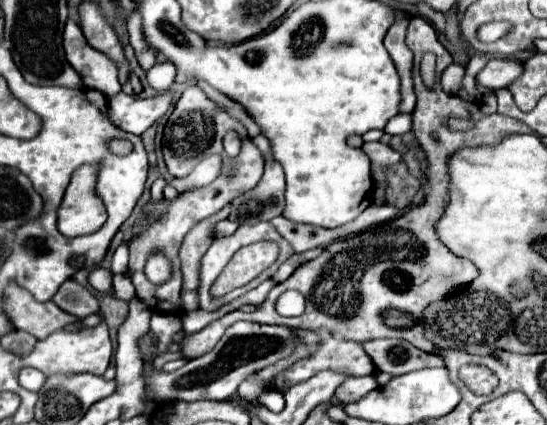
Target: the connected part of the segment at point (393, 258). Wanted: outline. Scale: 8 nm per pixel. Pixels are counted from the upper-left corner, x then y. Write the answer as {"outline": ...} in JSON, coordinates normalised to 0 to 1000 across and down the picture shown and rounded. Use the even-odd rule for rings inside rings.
{"outline":[[[755,38],[744,71],[744,108],[759,127],[755,141],[755,184],[759,184],[759,221],[762,221],[762,249],[755,259],[755,315],[766,329],[773,358],[781,362],[784,381],[784,409],[781,409],[781,456],[777,475],[770,475],[762,489],[740,499],[737,508],[722,513],[718,522],[704,522],[693,532],[682,532],[671,546],[638,555],[631,565],[616,565],[601,574],[590,598],[569,616],[558,616],[547,626],[521,664],[506,668],[481,720],[463,739],[441,739],[422,734],[367,781],[338,786],[327,800],[331,838],[338,847],[367,838],[367,828],[382,828],[404,786],[433,753],[455,753],[473,762],[521,762],[532,772],[554,772],[570,776],[587,795],[587,814],[569,842],[547,847],[539,861],[521,871],[503,894],[503,918],[521,922],[536,904],[547,904],[550,894],[569,889],[572,880],[587,871],[634,871],[638,885],[664,885],[664,880],[686,880],[686,856],[675,847],[671,828],[664,824],[667,800],[737,795],[748,800],[755,814],[795,828],[795,814],[788,800],[777,795],[777,767],[773,767],[773,729],[799,706],[817,701],[817,692],[835,692],[850,678],[850,668],[861,668],[865,654],[872,654],[872,626],[843,602],[832,602],[806,574],[795,522],[814,504],[814,480],[821,475],[821,367],[843,348],[872,344],[872,339],[909,339],[931,315],[967,315],[971,301],[949,282],[938,282],[931,273],[916,268],[881,268],[872,240],[850,240],[839,226],[814,221],[806,212],[806,198],[799,193],[792,212],[784,212],[770,179],[766,179],[766,146],[777,122],[795,122],[799,132],[799,179],[828,151],[828,132],[810,113],[810,104],[799,89],[795,66],[766,42]],[[817,278],[846,278],[865,282],[868,296],[854,311],[832,311],[814,296]],[[748,602],[766,602],[766,612],[751,612]],[[521,682],[547,682],[561,706],[558,739],[543,748],[517,748],[503,734],[503,711]],[[660,692],[660,720],[656,729],[638,744],[638,696]],[[645,800],[645,805],[634,805]]]}

